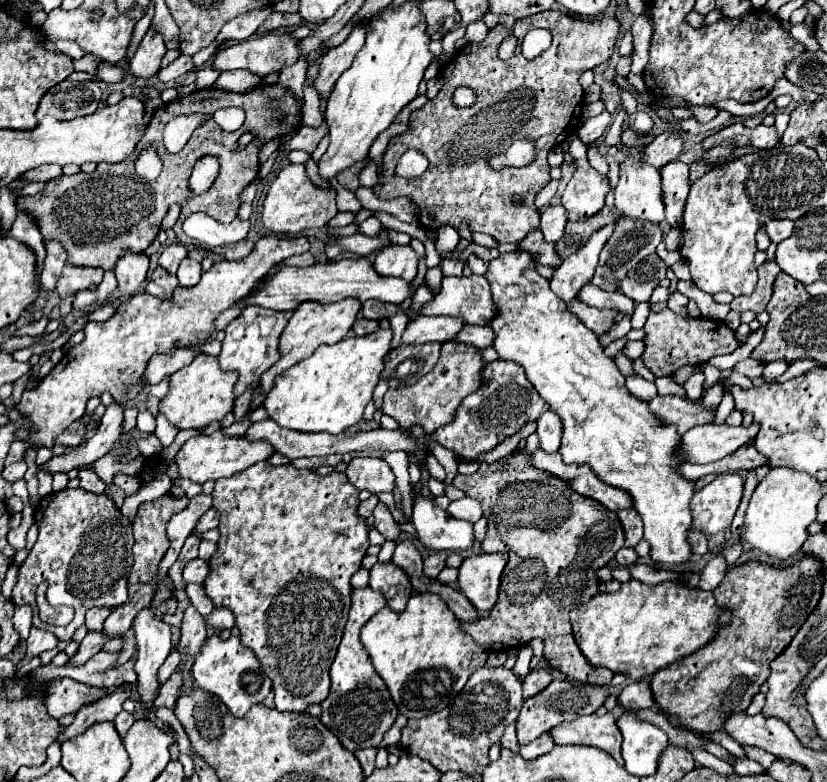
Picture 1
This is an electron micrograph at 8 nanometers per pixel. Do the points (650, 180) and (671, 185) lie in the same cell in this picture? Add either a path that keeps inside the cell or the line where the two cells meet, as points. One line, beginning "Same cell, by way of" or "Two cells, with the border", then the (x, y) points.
Two cells, with the border (660, 170), (661, 186), (663, 193)

